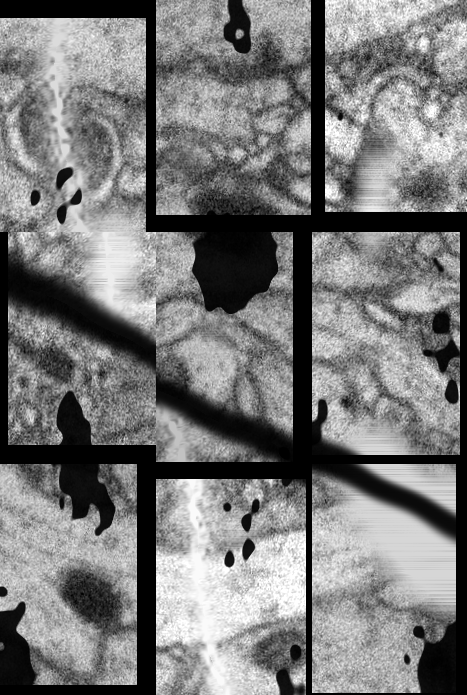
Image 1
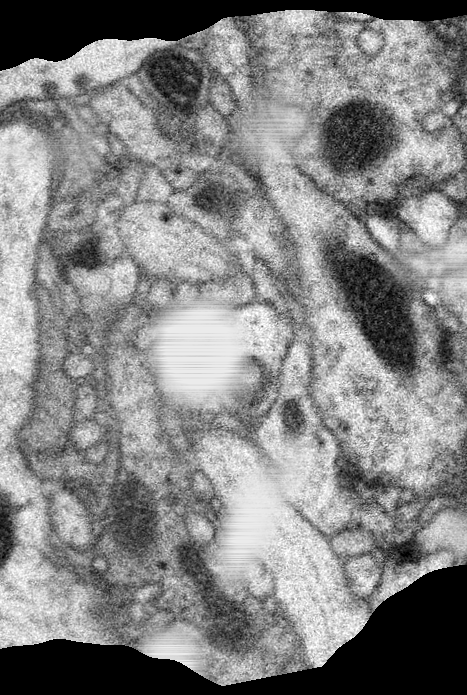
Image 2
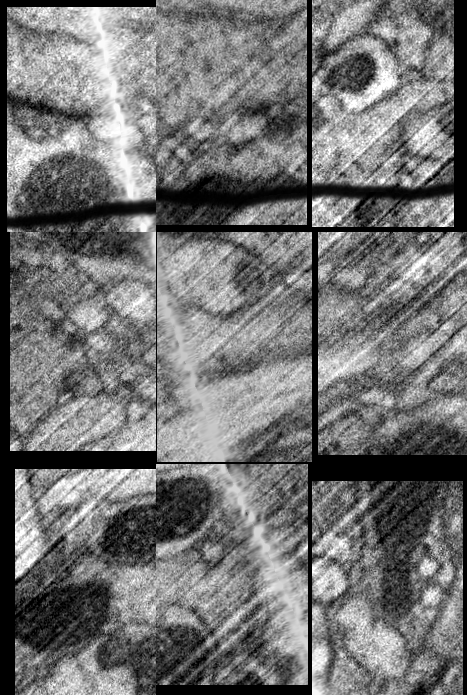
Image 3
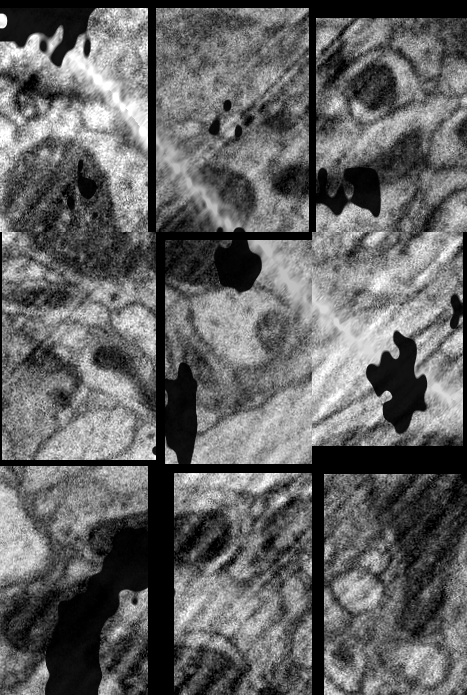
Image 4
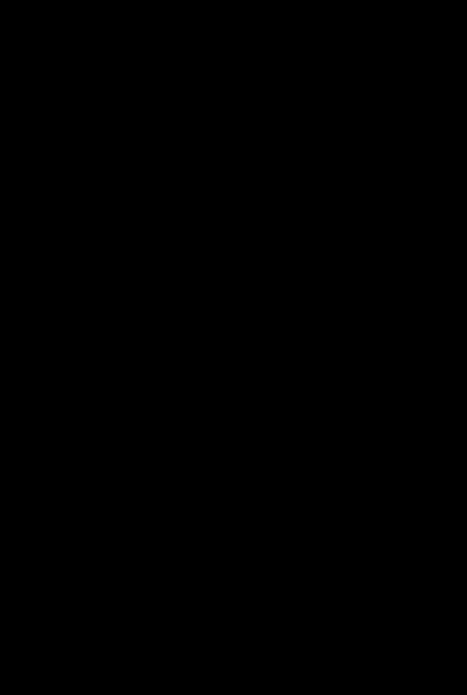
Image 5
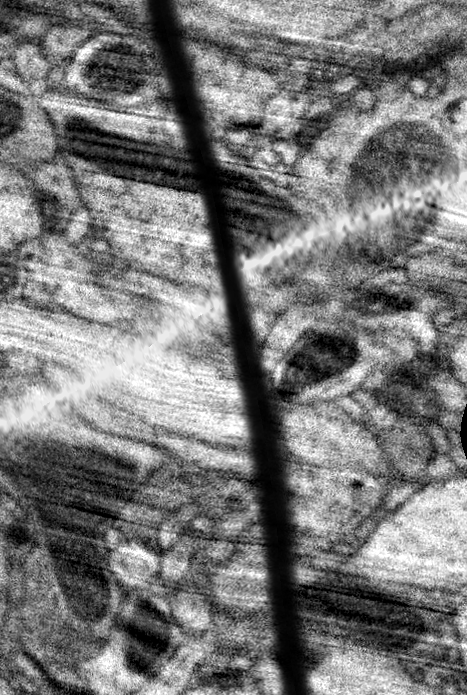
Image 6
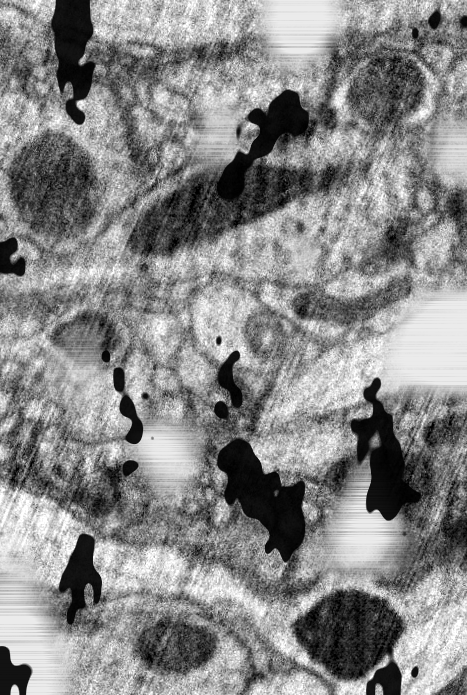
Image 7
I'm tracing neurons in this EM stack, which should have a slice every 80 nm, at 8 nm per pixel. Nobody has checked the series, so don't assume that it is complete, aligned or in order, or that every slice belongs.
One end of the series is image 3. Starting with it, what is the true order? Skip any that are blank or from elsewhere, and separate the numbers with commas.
3, 4, 6, 7, 2, 1

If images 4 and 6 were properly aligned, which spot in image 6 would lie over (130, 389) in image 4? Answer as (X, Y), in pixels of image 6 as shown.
(297, 395)

